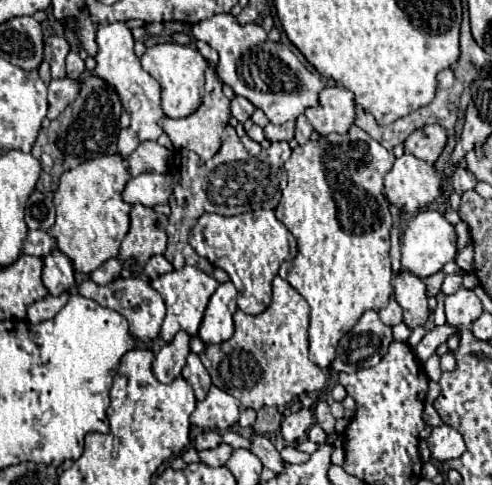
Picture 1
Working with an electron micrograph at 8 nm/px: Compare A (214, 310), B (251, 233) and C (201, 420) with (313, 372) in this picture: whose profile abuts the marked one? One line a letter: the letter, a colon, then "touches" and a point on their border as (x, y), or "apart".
A: touches (214, 343)
B: touches (267, 305)
C: touches (228, 393)

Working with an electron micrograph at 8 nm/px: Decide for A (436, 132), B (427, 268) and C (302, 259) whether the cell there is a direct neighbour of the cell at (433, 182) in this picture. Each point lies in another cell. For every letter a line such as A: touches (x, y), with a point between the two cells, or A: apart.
A: touches (418, 158)
B: touches (421, 209)
C: touches (383, 179)

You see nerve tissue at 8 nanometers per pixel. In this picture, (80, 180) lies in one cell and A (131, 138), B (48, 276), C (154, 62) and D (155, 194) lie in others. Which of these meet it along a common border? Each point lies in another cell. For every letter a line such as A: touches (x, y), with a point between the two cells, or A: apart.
A: touches (121, 155)
B: touches (68, 257)
C: apart
D: touches (122, 192)

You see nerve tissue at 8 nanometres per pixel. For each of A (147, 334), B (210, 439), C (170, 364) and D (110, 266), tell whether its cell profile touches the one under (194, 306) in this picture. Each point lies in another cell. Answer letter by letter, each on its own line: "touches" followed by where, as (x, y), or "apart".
A: touches (163, 302)
B: apart
C: touches (177, 333)
D: apart

